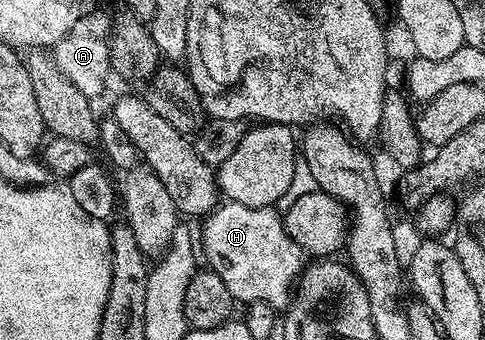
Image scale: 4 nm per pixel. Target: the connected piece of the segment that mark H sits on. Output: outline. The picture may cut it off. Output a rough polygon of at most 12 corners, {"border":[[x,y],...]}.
{"border":[[217,204],[198,233],[233,302],[288,308],[306,265],[275,208]]}

